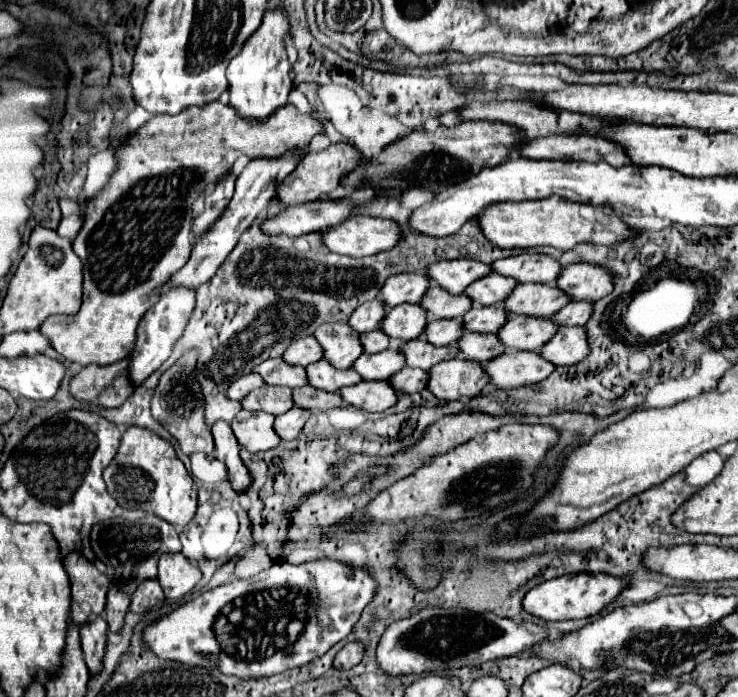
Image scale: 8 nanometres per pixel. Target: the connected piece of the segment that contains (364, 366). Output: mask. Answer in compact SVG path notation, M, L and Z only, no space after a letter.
M386 349L374 355L364 353L356 359L352 367L362 375L362 379L378 381L378 379L388 379L392 377L392 373L404 369L404 357L400 357L400 353L394 349Z

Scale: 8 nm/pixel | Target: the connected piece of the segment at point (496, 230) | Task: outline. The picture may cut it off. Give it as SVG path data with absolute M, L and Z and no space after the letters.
M546 197L544 201L522 201L512 203L504 201L504 205L490 205L476 217L480 221L480 229L488 241L498 247L542 247L552 245L556 249L572 249L578 243L596 243L596 245L614 245L622 239L632 237L634 233L620 221L618 213L604 205L586 205L568 201L564 197Z

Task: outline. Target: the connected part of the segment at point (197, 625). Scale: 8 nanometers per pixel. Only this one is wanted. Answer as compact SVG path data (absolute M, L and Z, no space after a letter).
M312 561L304 565L276 563L250 579L236 579L232 583L214 587L176 611L162 615L156 623L144 629L144 643L160 659L208 669L218 667L222 673L236 675L240 679L268 677L306 665L342 641L352 631L352 625L360 619L360 613L370 603L374 591L376 583L366 571L346 567L336 561Z

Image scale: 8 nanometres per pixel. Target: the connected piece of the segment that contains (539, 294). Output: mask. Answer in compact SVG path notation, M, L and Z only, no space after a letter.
M516 285L512 295L506 299L506 309L516 315L530 317L552 317L560 307L568 305L572 297L560 293L556 285Z

